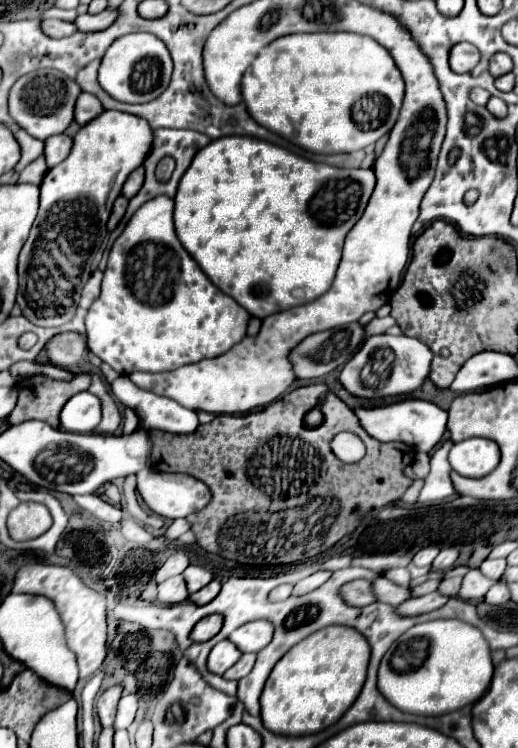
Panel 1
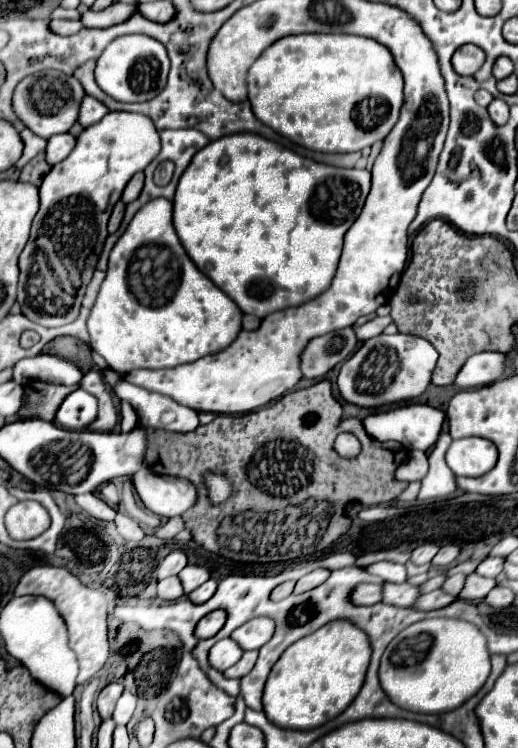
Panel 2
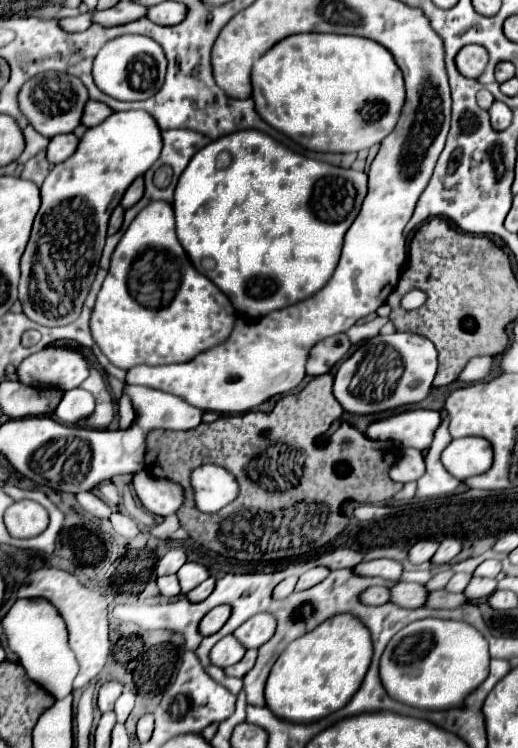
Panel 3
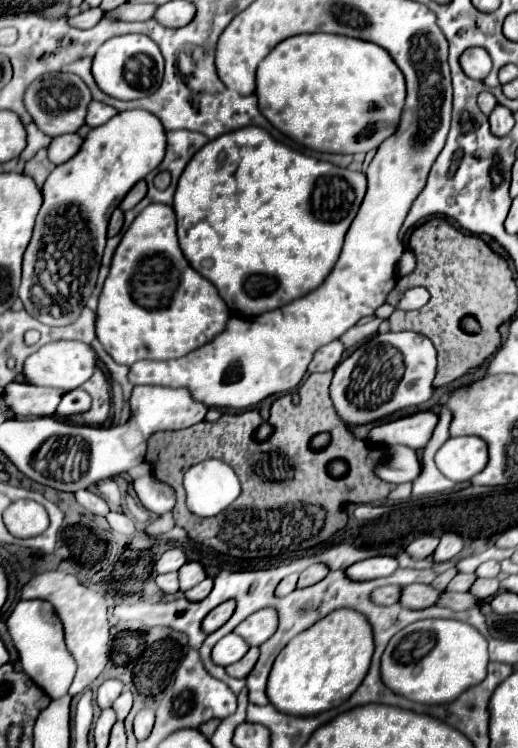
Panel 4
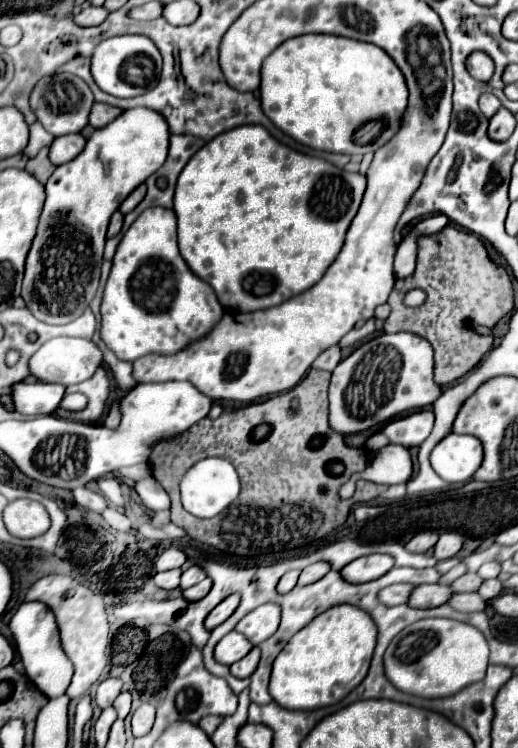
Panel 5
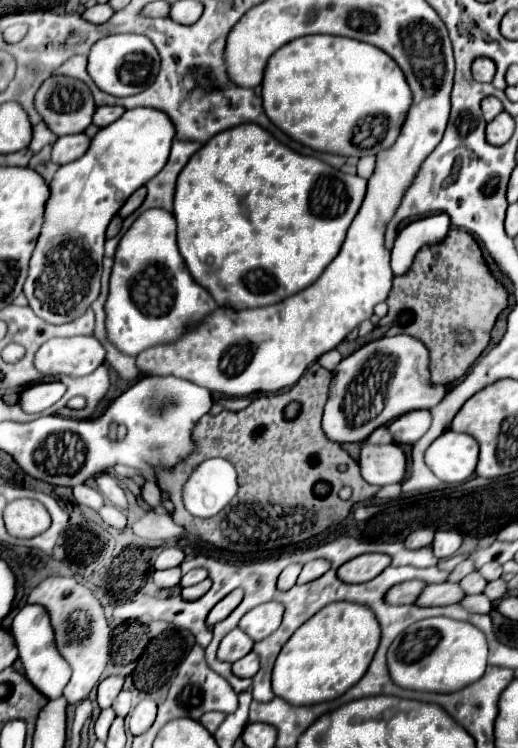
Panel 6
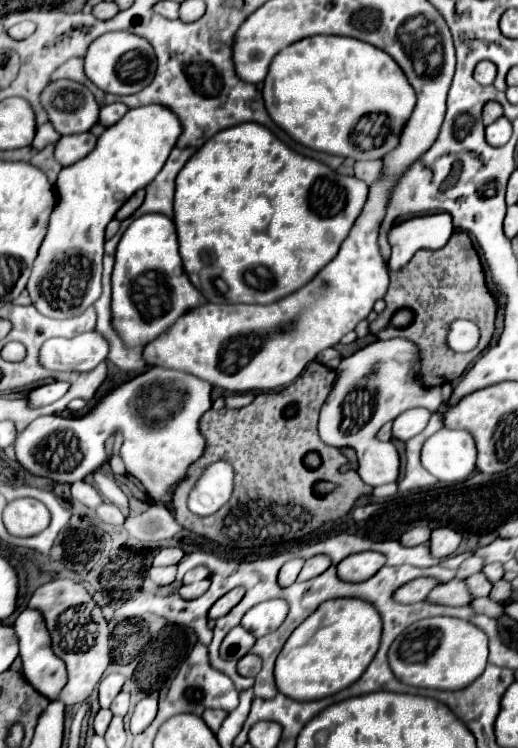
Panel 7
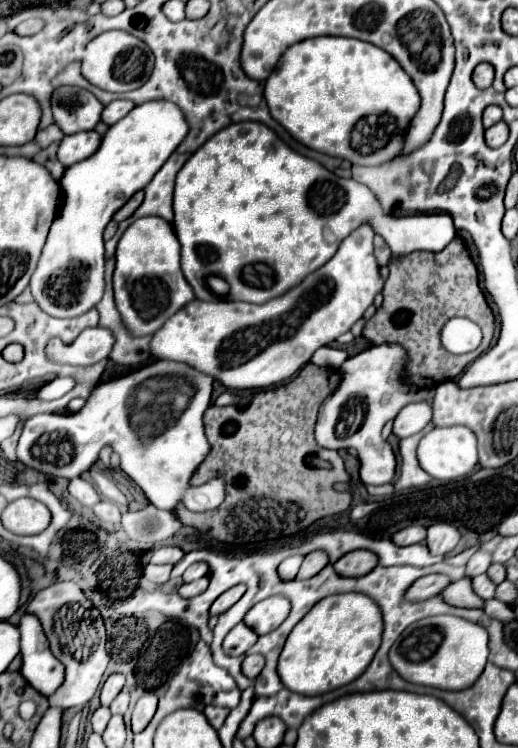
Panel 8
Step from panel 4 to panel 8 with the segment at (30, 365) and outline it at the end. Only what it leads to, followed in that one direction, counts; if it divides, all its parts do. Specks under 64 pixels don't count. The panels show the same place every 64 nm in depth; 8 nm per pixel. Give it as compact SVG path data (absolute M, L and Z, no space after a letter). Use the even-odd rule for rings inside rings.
M88 328L72 344L64 344L60 338L46 344L48 360L62 366L92 366L108 358L110 350L112 334L104 328Z

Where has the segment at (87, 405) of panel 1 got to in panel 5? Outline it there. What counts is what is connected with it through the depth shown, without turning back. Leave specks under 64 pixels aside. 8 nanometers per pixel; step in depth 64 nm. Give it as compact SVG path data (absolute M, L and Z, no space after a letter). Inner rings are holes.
M66 394L60 408L62 410L70 410L70 412L78 412L78 410L84 410L88 404L88 398L84 394Z

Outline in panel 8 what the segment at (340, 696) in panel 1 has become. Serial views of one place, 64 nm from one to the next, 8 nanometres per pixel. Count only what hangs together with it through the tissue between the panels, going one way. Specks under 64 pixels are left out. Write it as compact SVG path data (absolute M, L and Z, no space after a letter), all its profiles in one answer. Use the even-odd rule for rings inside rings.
M336 594L324 598L304 616L304 620L290 632L284 650L278 660L278 676L286 690L302 694L302 696L320 696L330 690L336 690L352 680L356 680L372 662L382 638L382 614L374 600L364 594Z

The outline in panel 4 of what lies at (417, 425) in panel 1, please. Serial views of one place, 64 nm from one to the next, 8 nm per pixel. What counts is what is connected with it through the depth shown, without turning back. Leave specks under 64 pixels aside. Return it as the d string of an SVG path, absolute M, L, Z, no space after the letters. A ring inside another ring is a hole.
M424 410L410 416L402 416L392 422L376 424L370 430L368 440L378 444L390 444L390 446L404 444L414 450L422 450L428 444L436 424L438 424L438 416L432 410Z

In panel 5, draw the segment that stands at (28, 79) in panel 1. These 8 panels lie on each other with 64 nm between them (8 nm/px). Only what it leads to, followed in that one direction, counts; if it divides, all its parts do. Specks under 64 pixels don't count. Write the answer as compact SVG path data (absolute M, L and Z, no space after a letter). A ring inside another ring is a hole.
M64 72L38 80L38 84L34 86L34 90L30 94L32 112L36 114L38 122L52 136L64 136L64 134L80 132L88 124L88 112L90 112L92 104L94 104L94 96L88 88L88 84L82 78L78 78L74 74L64 74Z

